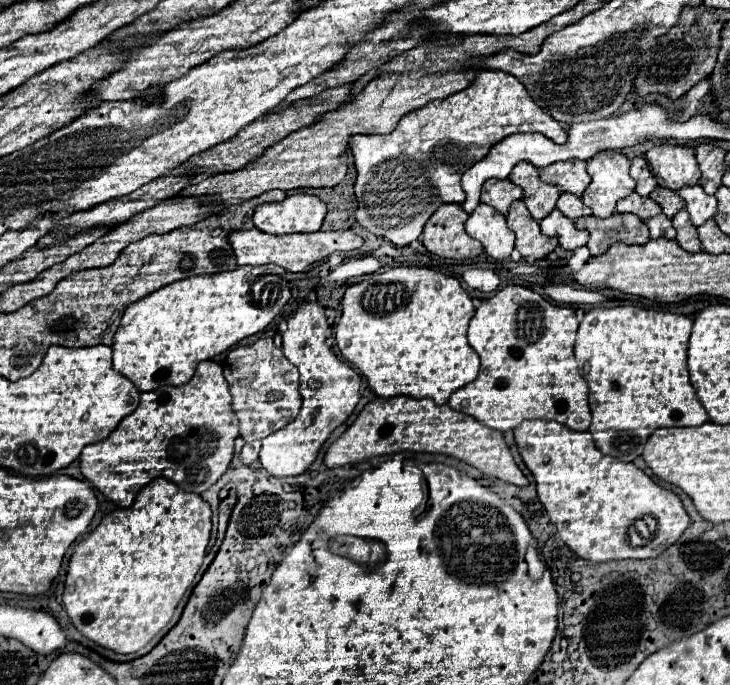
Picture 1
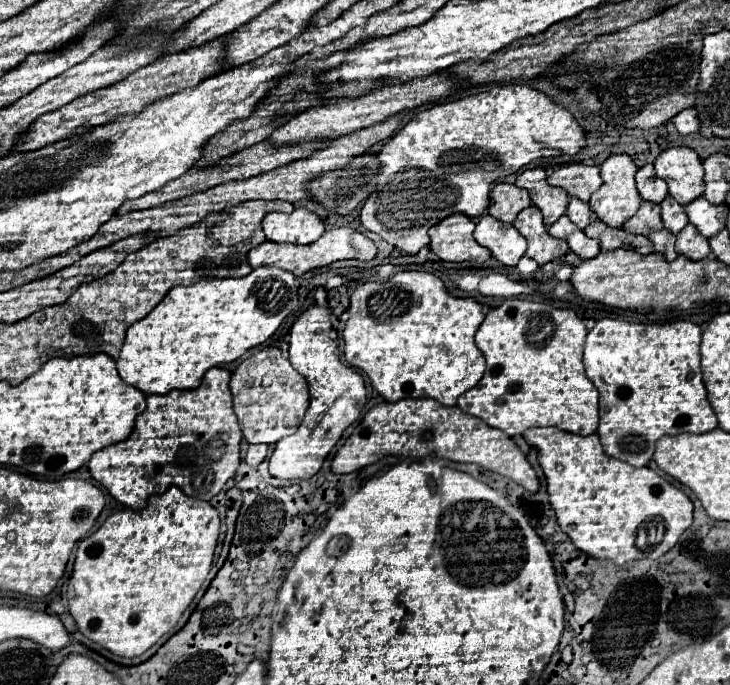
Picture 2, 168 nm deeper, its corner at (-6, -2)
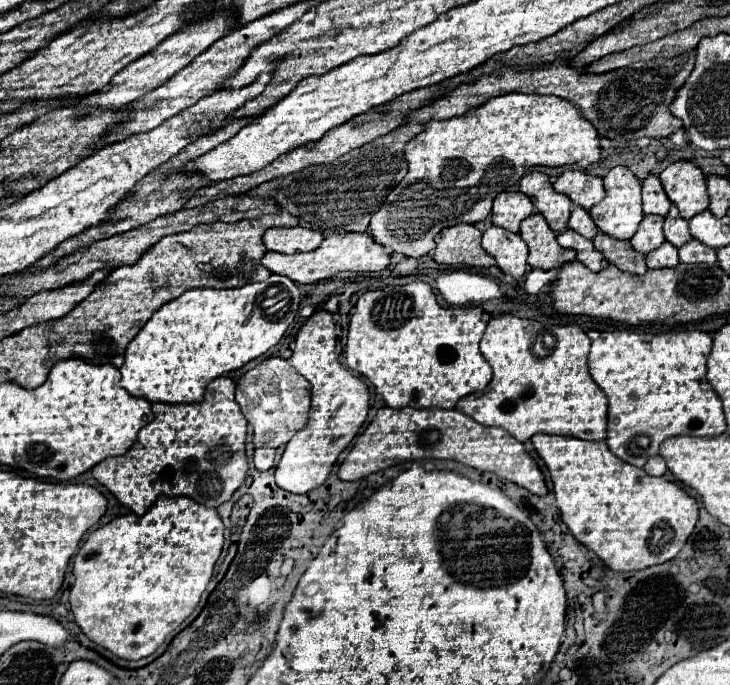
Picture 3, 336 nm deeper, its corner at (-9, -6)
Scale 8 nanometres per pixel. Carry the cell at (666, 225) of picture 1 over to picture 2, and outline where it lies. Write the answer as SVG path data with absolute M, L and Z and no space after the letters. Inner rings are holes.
M660 230L660 232L650 232L648 234L652 246L654 246L654 252L662 254L666 260L674 260L678 256L678 252L674 250L674 234L668 232L668 230Z

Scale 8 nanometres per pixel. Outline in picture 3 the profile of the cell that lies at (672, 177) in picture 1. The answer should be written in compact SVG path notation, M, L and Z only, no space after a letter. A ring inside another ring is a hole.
M679 160L679 162L669 164L659 174L659 180L665 188L665 194L679 208L679 214L685 220L709 208L705 174L693 162Z

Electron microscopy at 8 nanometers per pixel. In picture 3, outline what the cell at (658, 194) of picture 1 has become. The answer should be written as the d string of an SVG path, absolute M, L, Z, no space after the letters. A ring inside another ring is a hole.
M675 204L671 206L669 214L665 216L665 228L663 230L665 230L665 240L675 244L675 246L683 246L685 242L691 240L689 222L679 216L679 210Z

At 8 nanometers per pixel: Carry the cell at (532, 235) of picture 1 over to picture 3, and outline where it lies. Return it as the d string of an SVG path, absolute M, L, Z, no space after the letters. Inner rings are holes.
M531 214L521 222L521 238L529 246L529 266L531 268L559 268L575 260L571 248L563 248L557 242L557 236L547 226L547 220L541 214Z

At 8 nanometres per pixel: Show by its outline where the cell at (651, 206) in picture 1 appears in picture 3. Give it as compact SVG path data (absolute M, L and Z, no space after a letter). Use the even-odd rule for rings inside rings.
M653 214L645 216L629 242L641 254L647 254L647 252L655 250L657 246L661 246L665 242L665 238L663 238L663 216L653 216Z

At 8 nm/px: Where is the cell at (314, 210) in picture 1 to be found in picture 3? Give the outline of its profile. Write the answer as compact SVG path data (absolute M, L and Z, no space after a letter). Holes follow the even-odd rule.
M293 226L293 228L269 228L263 234L263 242L271 252L295 254L295 252L311 252L323 242L323 234L311 228Z

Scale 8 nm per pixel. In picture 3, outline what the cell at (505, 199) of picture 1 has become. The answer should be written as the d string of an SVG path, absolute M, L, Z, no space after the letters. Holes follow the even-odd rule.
M501 192L493 200L493 224L509 230L519 232L521 220L533 214L533 204L529 196L523 192Z

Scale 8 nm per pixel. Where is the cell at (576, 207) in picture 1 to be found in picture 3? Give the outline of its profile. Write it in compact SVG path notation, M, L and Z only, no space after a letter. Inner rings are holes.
M575 206L575 208L573 208L571 218L569 218L569 228L573 228L575 232L579 232L581 236L585 236L585 238L589 238L589 240L599 232L599 228L595 226L593 218L589 216L589 212L583 210L581 206Z

